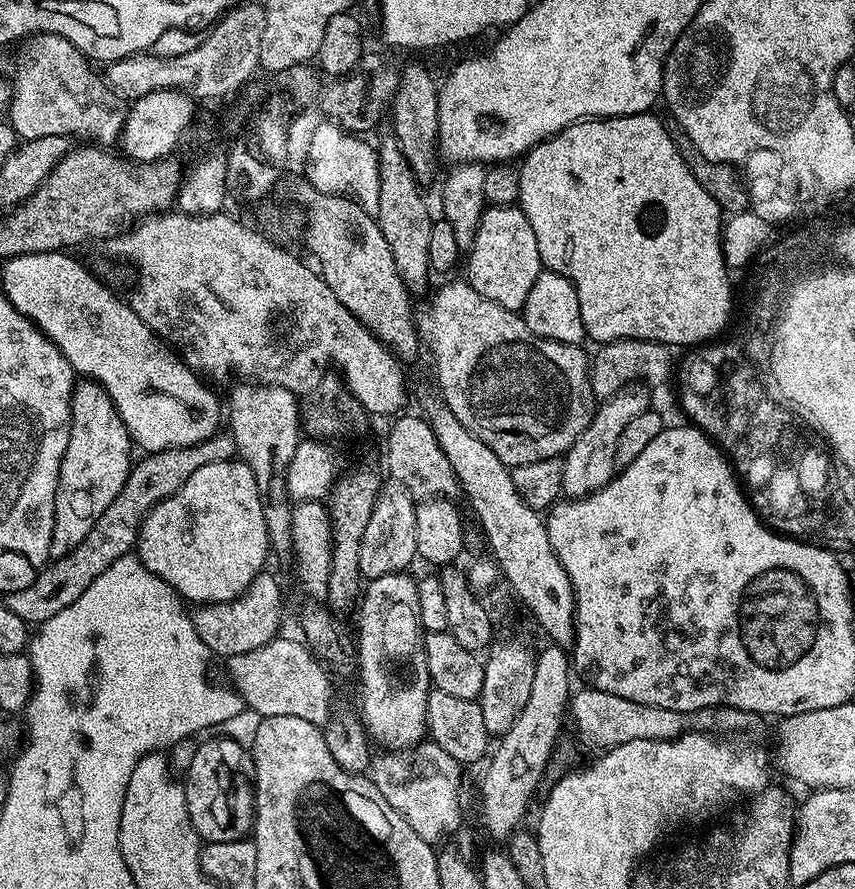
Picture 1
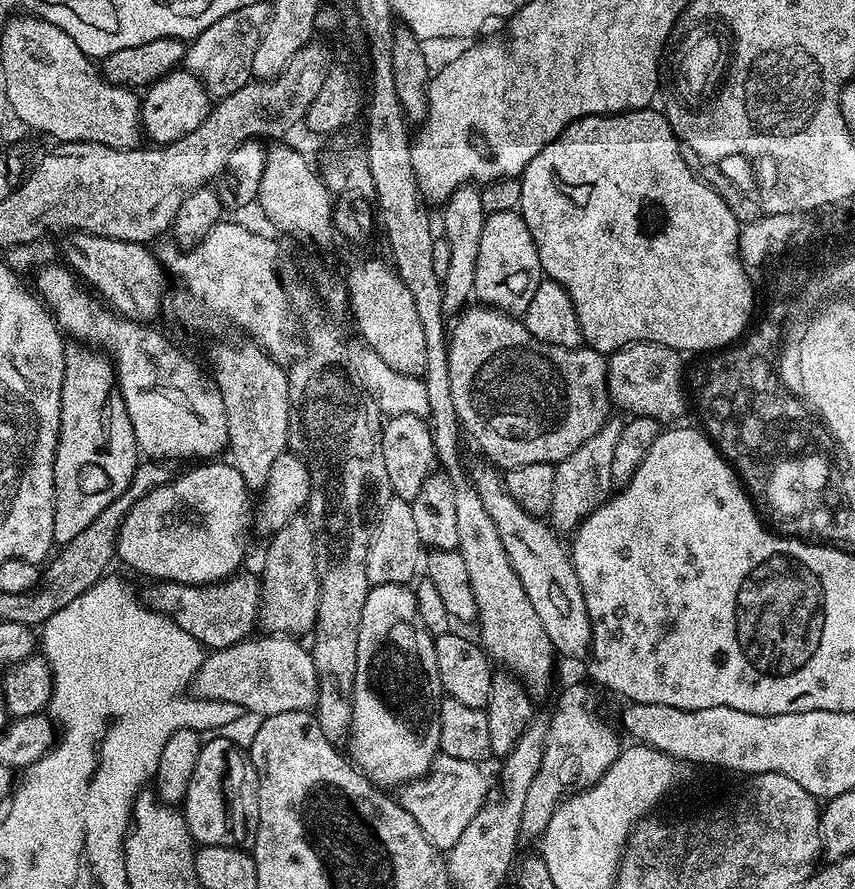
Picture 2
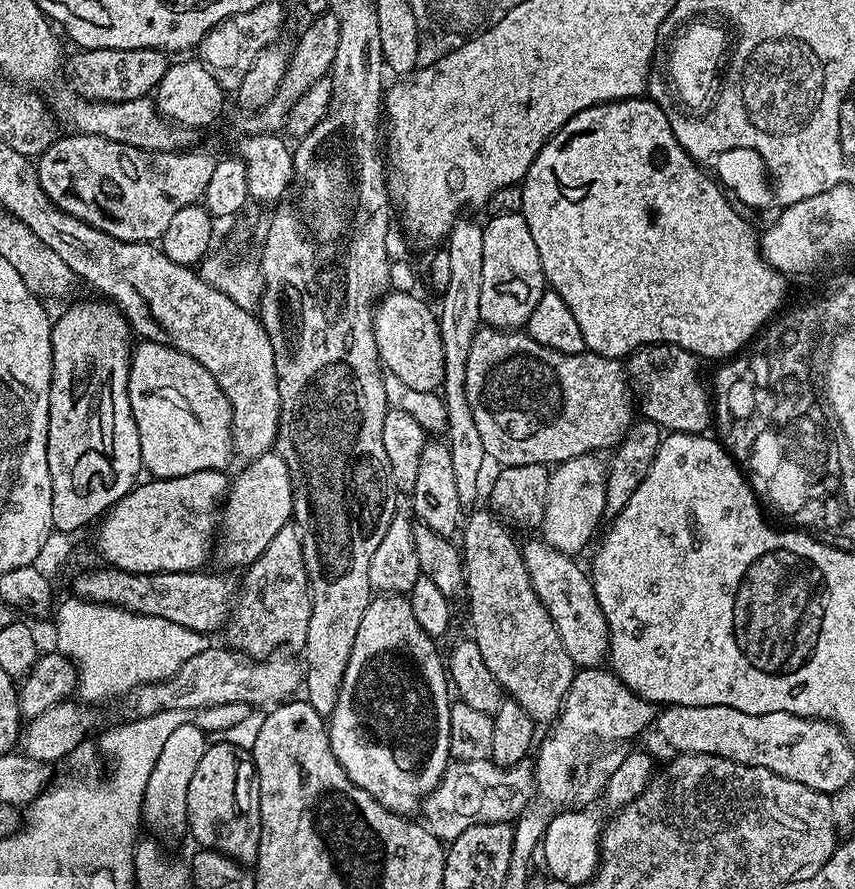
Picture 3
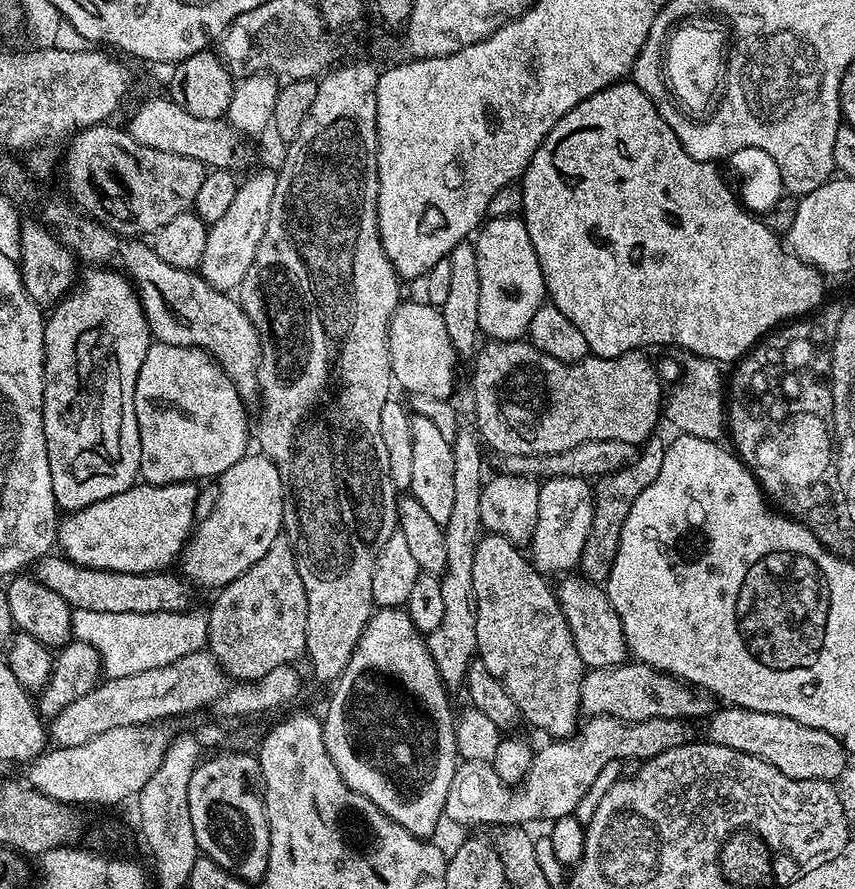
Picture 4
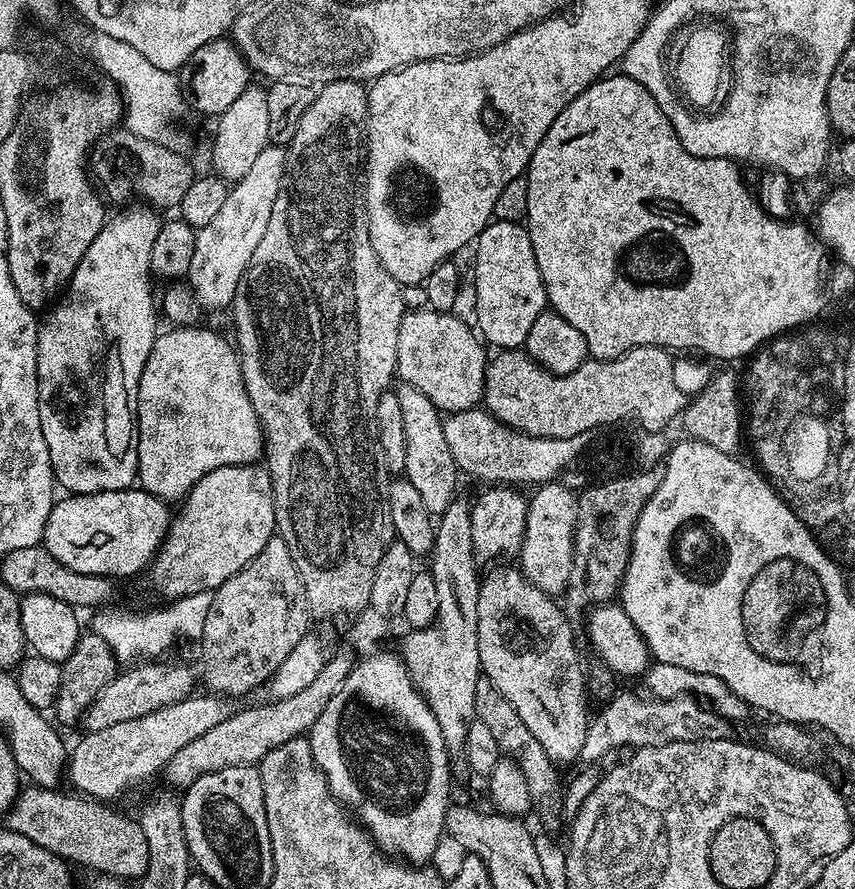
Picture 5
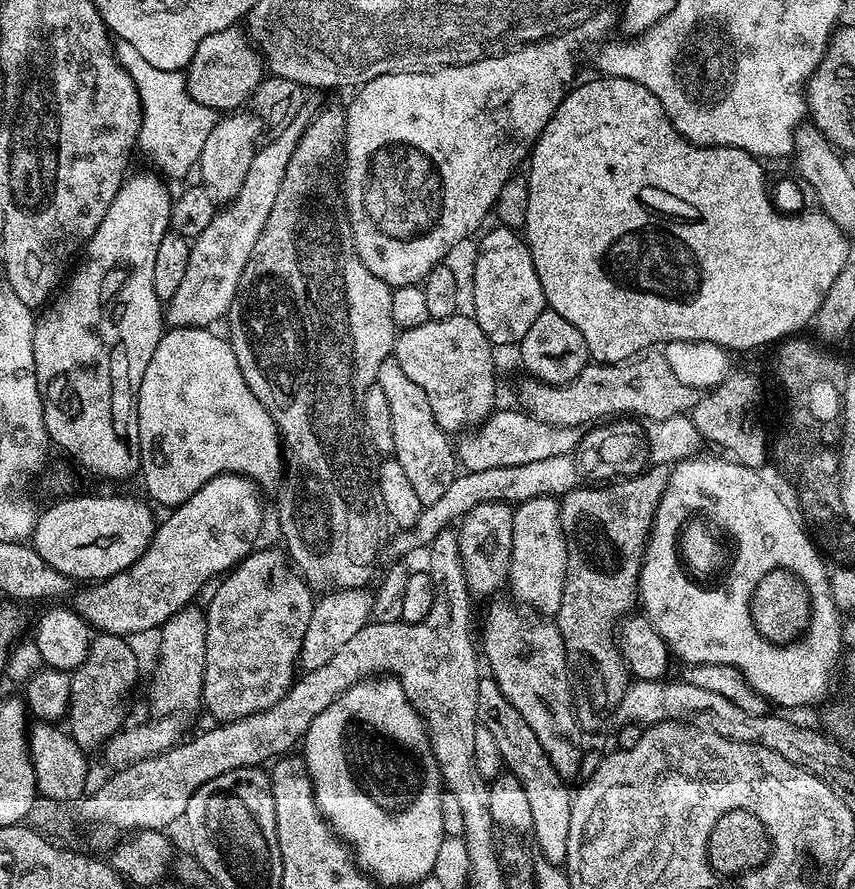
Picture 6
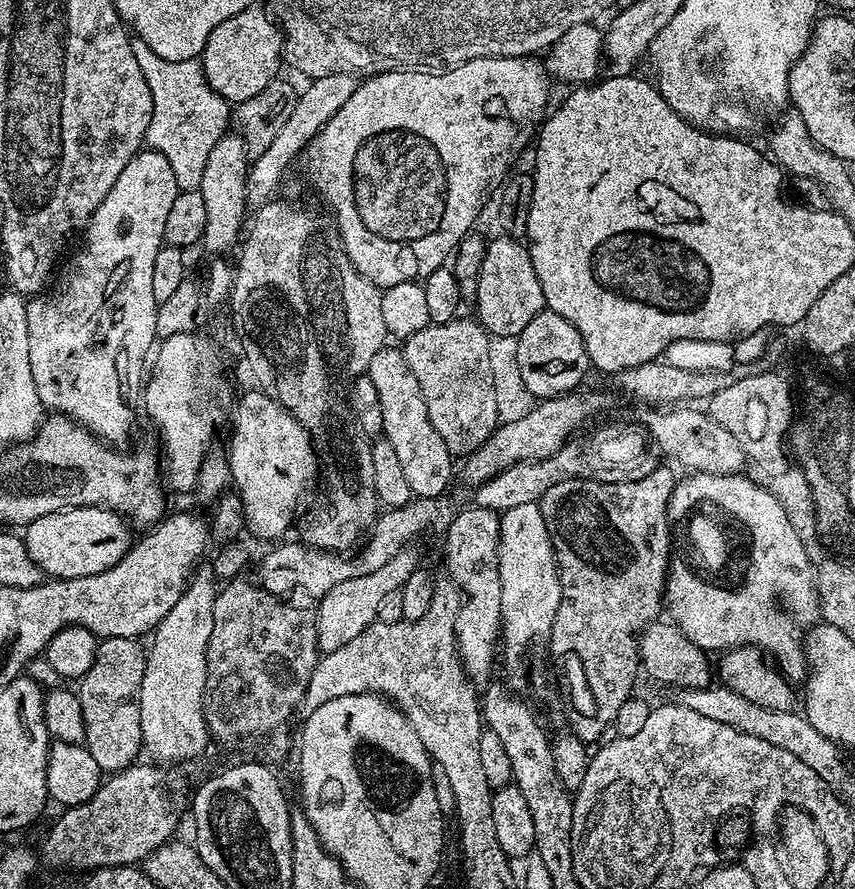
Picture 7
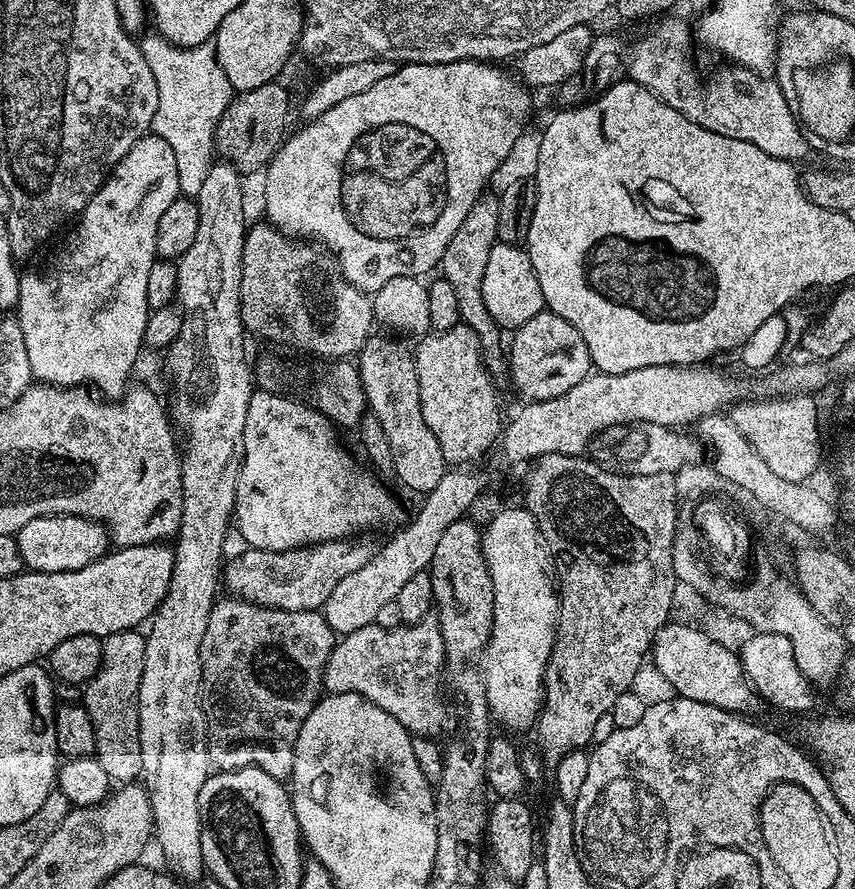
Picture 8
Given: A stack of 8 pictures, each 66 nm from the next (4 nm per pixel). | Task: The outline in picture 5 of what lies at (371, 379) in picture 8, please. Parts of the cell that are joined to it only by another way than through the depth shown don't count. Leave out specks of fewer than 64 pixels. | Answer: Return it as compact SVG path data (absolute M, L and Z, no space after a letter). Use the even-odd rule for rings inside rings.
M401 383L395 389L398 407L402 410L402 430L404 431L404 470L403 475L418 490L426 510L439 514L450 506L452 500L457 499L456 476L458 469L454 462L454 454L450 454L450 446L446 446L444 437L444 421L440 409L414 386Z

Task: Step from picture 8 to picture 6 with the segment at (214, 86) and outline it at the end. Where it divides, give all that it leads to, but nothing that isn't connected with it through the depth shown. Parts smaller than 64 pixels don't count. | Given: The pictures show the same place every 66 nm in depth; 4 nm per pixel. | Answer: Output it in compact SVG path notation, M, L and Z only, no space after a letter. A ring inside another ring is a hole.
M141 58L135 62L136 68L129 67L128 73L130 78L134 78L140 95L140 106L144 109L139 151L152 156L153 162L161 168L159 171L165 177L184 180L191 172L193 175L197 171L206 138L210 138L210 132L217 124L218 112L210 106L202 106L202 102L193 98L188 92L188 81L183 71L160 70Z

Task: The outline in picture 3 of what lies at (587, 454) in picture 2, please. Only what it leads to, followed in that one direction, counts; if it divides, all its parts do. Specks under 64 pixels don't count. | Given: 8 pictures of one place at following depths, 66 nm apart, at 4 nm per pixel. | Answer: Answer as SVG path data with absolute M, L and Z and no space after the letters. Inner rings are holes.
M596 454L570 458L555 465L548 473L550 490L546 494L546 514L540 523L539 531L544 543L570 557L575 557L576 552L587 546L588 539L597 535L596 527L599 526L600 520L605 519L608 469L605 461L600 461L600 458Z

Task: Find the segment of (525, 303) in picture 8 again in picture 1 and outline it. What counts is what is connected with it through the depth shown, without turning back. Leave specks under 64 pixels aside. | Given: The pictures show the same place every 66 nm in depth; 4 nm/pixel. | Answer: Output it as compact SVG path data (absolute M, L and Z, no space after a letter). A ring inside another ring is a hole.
M519 206L485 207L476 237L466 252L468 273L466 279L482 298L498 302L511 312L520 312L526 302L526 294L534 286L538 274L542 271L538 254L538 238L534 238L534 226L526 218Z

